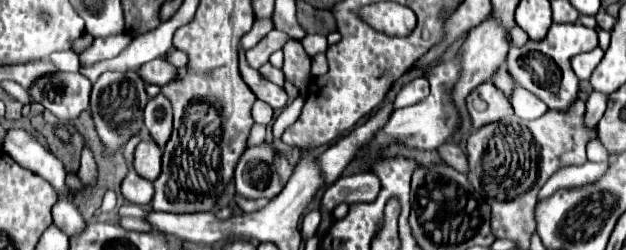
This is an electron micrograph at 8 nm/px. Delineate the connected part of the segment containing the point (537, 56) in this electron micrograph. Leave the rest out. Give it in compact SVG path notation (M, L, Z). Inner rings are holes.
M554 23L544 41L528 41L528 45L520 49L510 45L506 63L508 71L520 87L538 95L550 109L566 109L578 97L578 77L570 67L570 57L592 51L596 45L596 29L588 29L580 23Z

